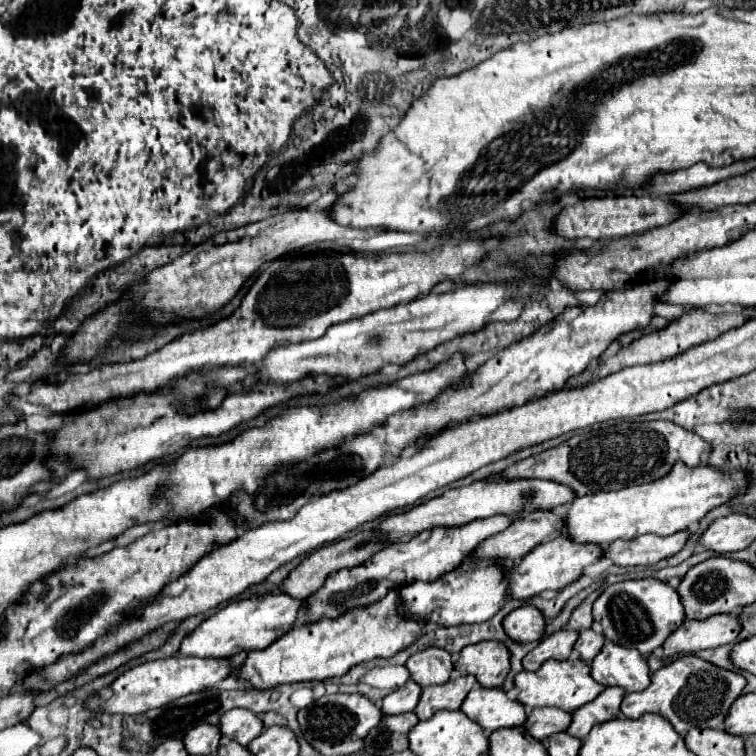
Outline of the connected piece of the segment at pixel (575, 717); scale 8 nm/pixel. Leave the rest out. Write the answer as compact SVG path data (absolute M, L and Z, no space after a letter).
M604 688L604 692L600 692L592 702L572 712L572 722L566 732L570 736L576 736L578 740L584 740L592 730L592 726L608 722L620 714L624 694L626 692L622 688Z

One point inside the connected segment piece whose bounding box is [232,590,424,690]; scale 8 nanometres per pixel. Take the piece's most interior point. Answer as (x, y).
(329, 648)

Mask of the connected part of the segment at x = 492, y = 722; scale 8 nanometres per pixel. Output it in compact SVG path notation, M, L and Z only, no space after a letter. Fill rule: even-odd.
M472 688L460 710L486 732L520 726L526 716L524 708L520 708L516 700L508 700L502 688Z

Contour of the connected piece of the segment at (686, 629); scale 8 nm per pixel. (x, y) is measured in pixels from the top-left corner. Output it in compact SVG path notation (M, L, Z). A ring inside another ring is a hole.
M736 614L712 616L708 620L684 620L672 636L662 644L664 660L674 654L694 654L698 650L708 650L724 644L732 644L740 632L740 622Z

